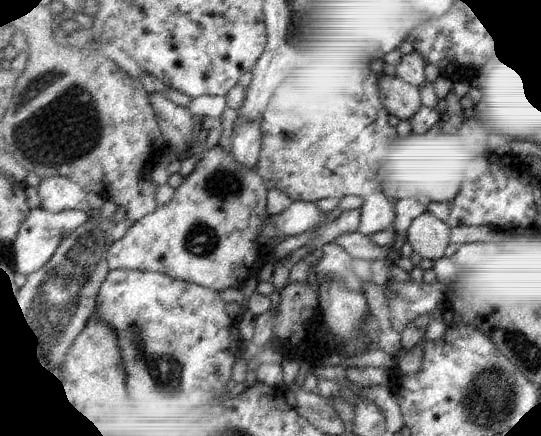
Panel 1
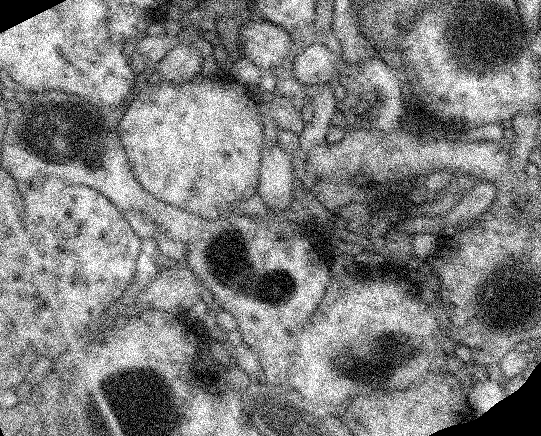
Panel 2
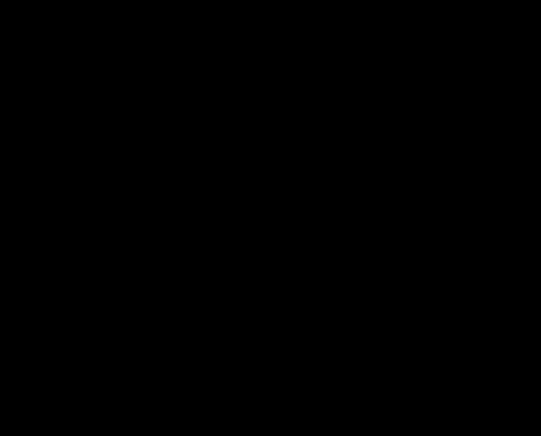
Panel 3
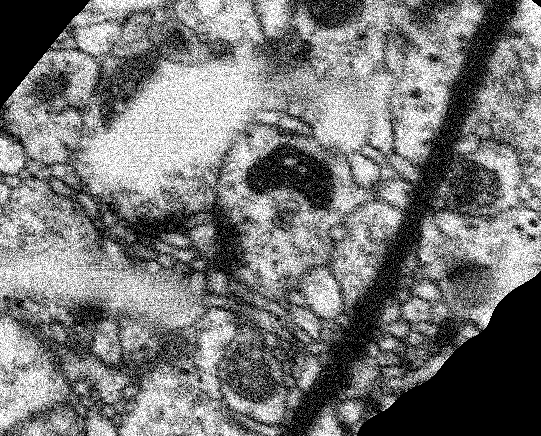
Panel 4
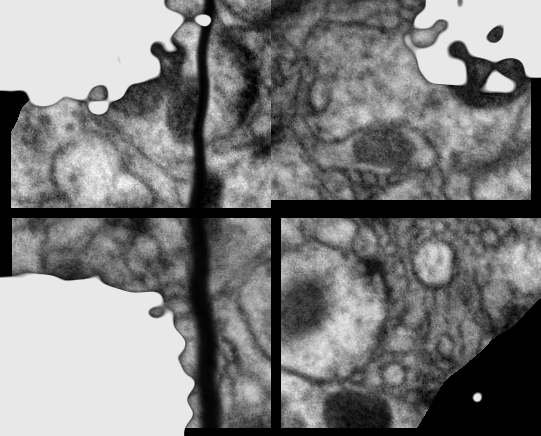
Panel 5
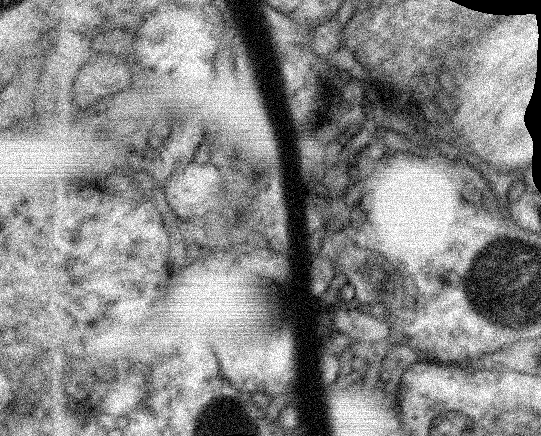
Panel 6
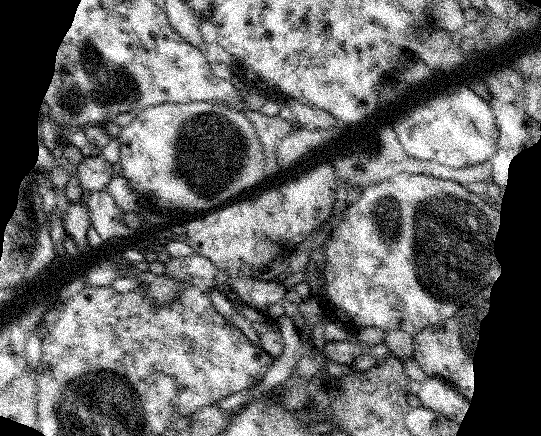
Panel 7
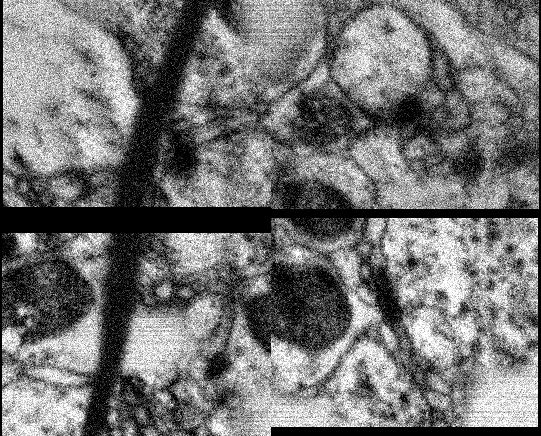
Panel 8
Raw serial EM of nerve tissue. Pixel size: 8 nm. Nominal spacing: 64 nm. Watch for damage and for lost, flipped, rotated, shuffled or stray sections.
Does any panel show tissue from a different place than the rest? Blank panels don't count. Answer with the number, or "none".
none

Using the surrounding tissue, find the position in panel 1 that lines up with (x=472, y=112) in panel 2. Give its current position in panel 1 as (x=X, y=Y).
(x=411, y=397)

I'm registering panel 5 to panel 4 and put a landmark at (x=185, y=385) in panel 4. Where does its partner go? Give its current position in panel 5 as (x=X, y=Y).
(x=393, y=86)

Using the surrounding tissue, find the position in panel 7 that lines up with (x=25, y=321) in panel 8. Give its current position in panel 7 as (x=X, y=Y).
(x=74, y=418)

